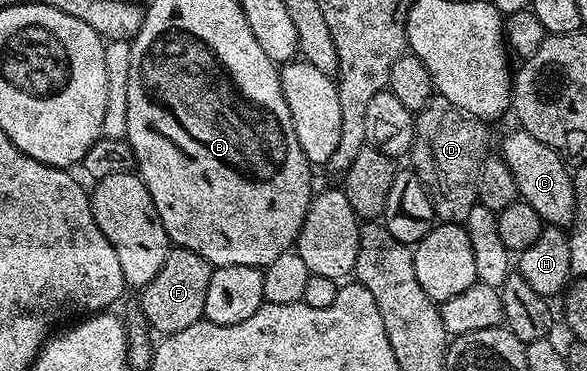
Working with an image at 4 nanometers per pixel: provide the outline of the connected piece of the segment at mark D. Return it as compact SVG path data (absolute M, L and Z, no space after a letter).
M436 95L415 114L416 130L410 150L411 168L426 187L437 218L450 225L464 225L478 203L480 168L489 156L485 122L463 113L445 97Z

